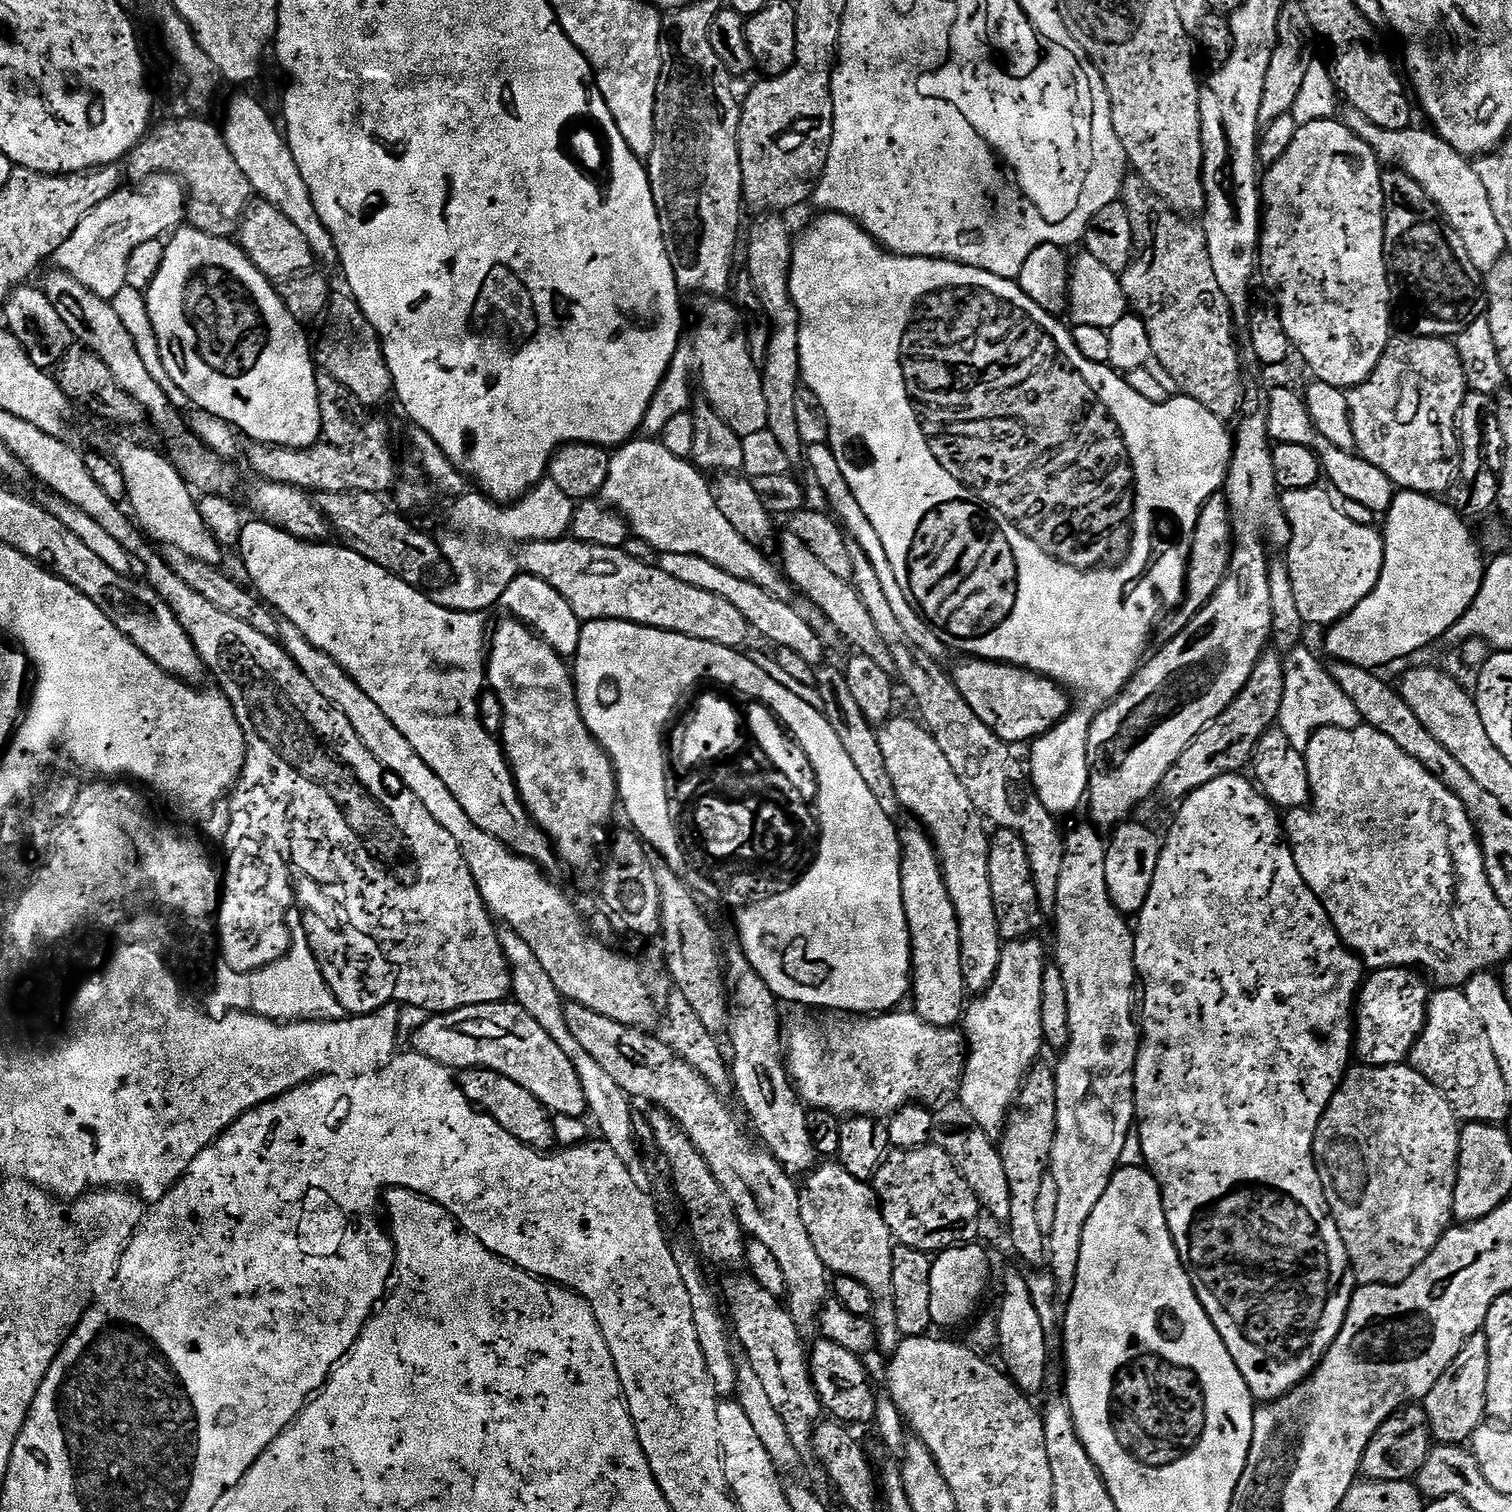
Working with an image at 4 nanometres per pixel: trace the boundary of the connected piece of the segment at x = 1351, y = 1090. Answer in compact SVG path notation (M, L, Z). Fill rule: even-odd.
M1407 1063L1389 1064L1386 1068L1359 1067L1349 1067L1326 1106L1312 1138L1312 1161L1316 1164L1316 1173L1322 1182L1328 1211L1336 1220L1338 1230L1342 1234L1342 1242L1346 1246L1348 1259L1354 1272L1356 1268L1357 1274L1362 1278L1361 1281L1369 1284L1399 1284L1408 1273L1428 1257L1428 1251L1440 1241L1446 1225L1453 1219L1452 1187L1456 1185L1456 1151L1460 1145L1461 1125L1450 1102L1446 1102L1443 1094L1426 1077L1418 1074L1416 1069Z

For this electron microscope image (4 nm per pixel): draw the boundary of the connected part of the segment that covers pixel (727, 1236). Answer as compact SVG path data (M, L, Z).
M657 1107L648 1111L646 1123L651 1128L653 1145L656 1144L668 1162L676 1194L686 1210L690 1230L699 1250L716 1264L739 1265L744 1259L746 1234L736 1207L730 1202L714 1174L711 1174L706 1160L672 1117Z

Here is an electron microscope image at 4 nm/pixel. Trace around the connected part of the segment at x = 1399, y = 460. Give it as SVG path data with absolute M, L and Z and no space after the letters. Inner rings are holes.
M1393 335L1367 380L1347 389L1355 451L1392 480L1397 489L1444 494L1453 483L1447 456L1458 448L1458 417L1466 395L1456 347L1439 336Z

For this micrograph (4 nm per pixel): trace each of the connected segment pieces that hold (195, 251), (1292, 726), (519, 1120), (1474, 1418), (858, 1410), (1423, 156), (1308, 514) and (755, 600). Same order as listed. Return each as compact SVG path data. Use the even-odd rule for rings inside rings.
M181 226L171 233L167 241L162 266L158 266L158 274L154 282L148 287L146 299L148 302L148 313L150 322L154 326L154 334L158 338L158 350L162 354L162 366L166 366L166 374L174 378L174 386L186 394L186 398L193 405L197 404L200 412L208 412L211 416L225 420L232 425L237 433L244 432L249 441L257 444L277 444L287 448L308 448L321 439L320 435L320 411L318 410L318 386L316 385L316 374L318 365L314 359L314 348L308 345L308 336L305 325L299 324L286 310L282 302L277 285L266 279L262 270L250 262L250 258L240 248L239 243L222 236L211 236L205 232L198 231L191 226Z
M1295 645L1284 656L1283 696L1279 706L1277 725L1284 731L1295 751L1302 752L1312 733L1320 727L1359 719L1356 707L1336 683L1327 681L1318 687L1318 664L1312 658L1302 658L1302 646Z
M461 1068L458 1083L472 1105L493 1116L498 1126L514 1134L514 1138L537 1150L553 1147L551 1144L556 1140L556 1128L552 1125L553 1113L544 1108L542 1102L538 1102L538 1098L534 1098L534 1094L526 1090L526 1086L518 1086L518 1082L510 1082L510 1078L489 1068Z
M1483 1331L1475 1332L1450 1362L1450 1366L1434 1382L1434 1390L1424 1397L1422 1407L1428 1419L1428 1431L1436 1444L1463 1445L1486 1420L1486 1374L1488 1373L1488 1339Z
M817 1339L816 1345L811 1345L810 1359L808 1368L812 1371L812 1381L816 1387L816 1393L820 1395L820 1402L823 1411L829 1417L835 1418L841 1422L852 1424L868 1424L871 1425L876 1419L876 1394L877 1389L872 1388L872 1384L868 1381L868 1372L864 1369L865 1361L861 1357L855 1356L850 1350L846 1350L842 1346L838 1346L833 1340Z
M1351 110L1342 116L1350 131L1362 142L1370 146L1376 159L1388 166L1395 166L1405 172L1430 199L1436 203L1440 215L1446 221L1447 227L1454 233L1455 239L1460 239L1459 247L1464 247L1463 255L1473 260L1481 270L1487 270L1505 255L1504 235L1502 226L1498 226L1498 218L1494 218L1494 206L1490 206L1490 194L1486 194L1486 186L1482 186L1482 178L1476 173L1473 161L1454 150L1427 127L1413 126L1406 130L1382 130L1370 122L1362 114Z
M1323 487L1303 488L1302 490L1290 490L1284 492L1284 516L1288 519L1288 528L1292 531L1292 537L1288 540L1288 554L1286 561L1290 584L1293 586L1295 605L1298 606L1298 614L1303 623L1324 624L1331 626L1337 620L1354 610L1362 598L1366 598L1374 590L1374 586L1380 577L1380 571L1384 565L1384 537L1379 531L1375 532L1372 524L1359 524L1350 522L1346 514L1338 510L1335 499L1327 496Z
M661 552L658 556L658 565L666 574L700 590L716 592L720 596L732 598L737 598L736 596L740 596L744 592L744 602L742 601L739 605L740 612L755 631L757 628L770 643L777 644L778 647L785 648L788 652L793 652L798 659L805 660L806 663L812 664L811 666L819 665L823 661L820 659L824 656L825 641L814 624L812 628L811 622L798 609L791 608L787 604L787 599L770 596L754 584L743 584L738 578L728 576L721 568L716 568L710 562L706 562L706 558L694 554Z

